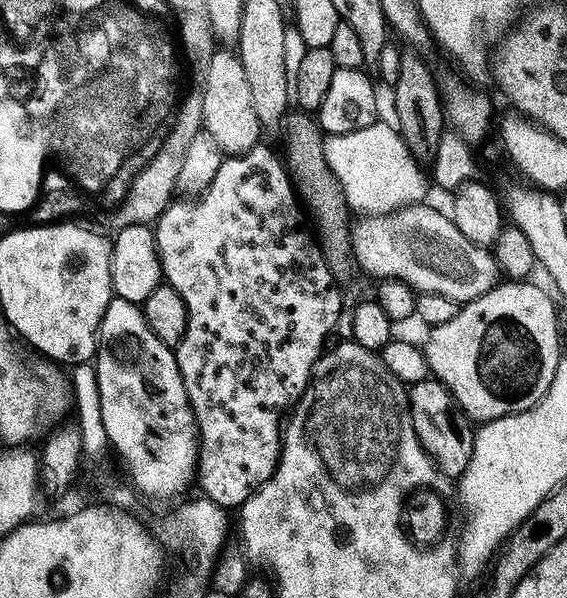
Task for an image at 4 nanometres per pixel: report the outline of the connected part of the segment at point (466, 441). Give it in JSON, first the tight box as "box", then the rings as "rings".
{"box":[407,376,476,480],"rings":[[[433,376],[411,384],[407,391],[407,399],[417,440],[421,440],[425,452],[445,477],[458,480],[473,456],[476,427],[471,419],[459,409],[455,397],[448,392],[445,384],[441,384]]]}

